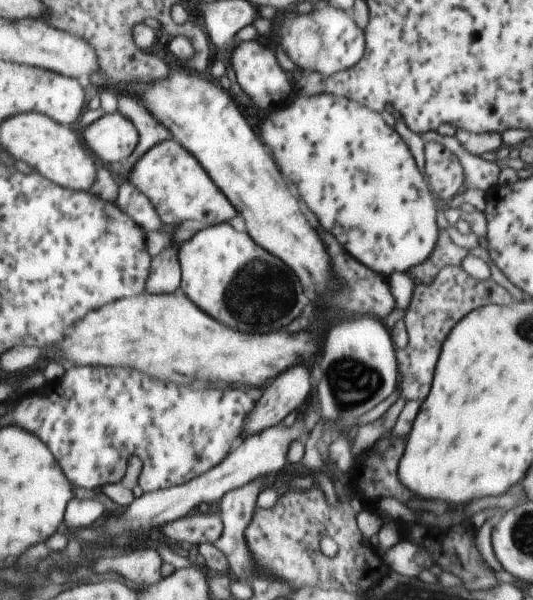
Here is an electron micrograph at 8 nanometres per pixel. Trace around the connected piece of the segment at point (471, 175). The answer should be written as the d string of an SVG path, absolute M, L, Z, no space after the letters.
M430 134L430 141L436 140L443 147L456 154L462 166L462 186L464 190L476 188L476 190L487 191L496 185L501 166L494 161L486 161L479 156L468 154L454 136L434 136Z

